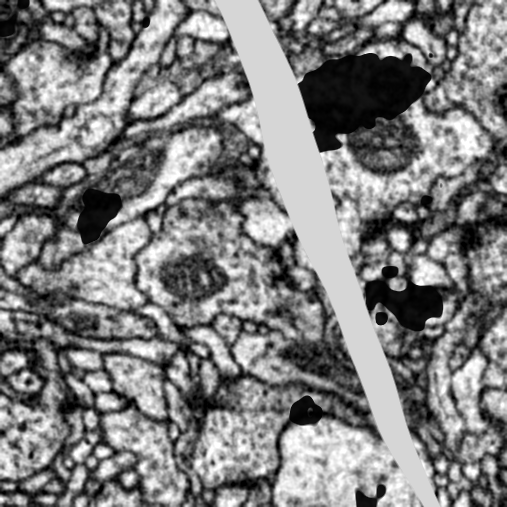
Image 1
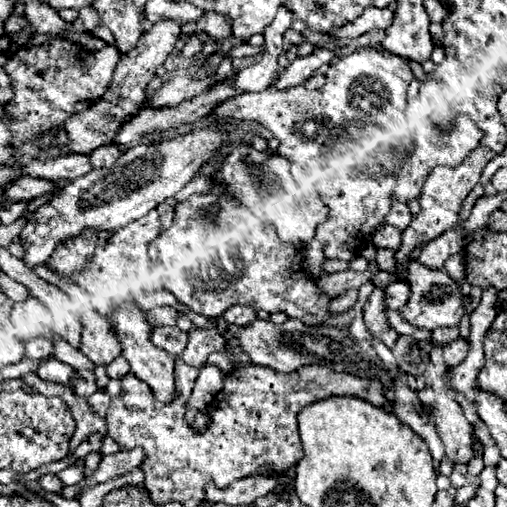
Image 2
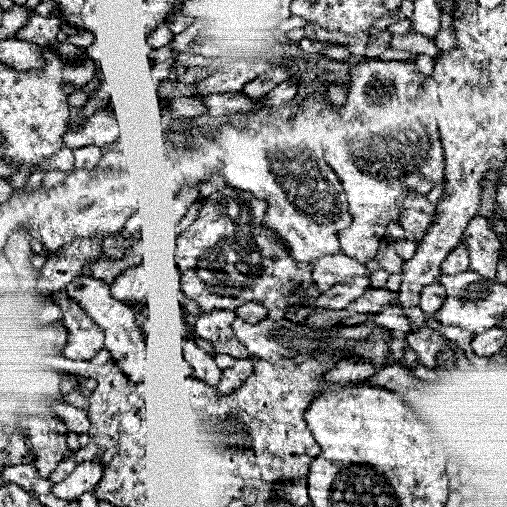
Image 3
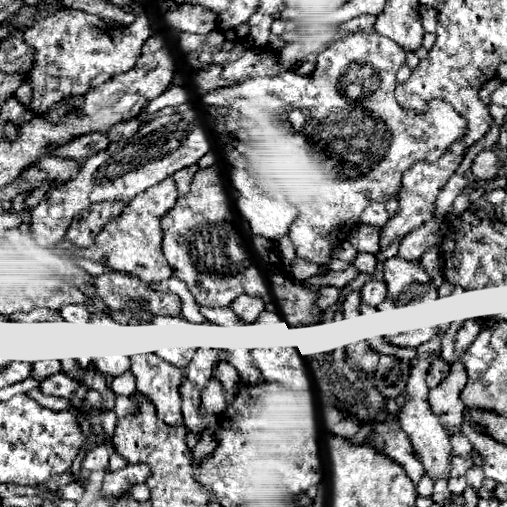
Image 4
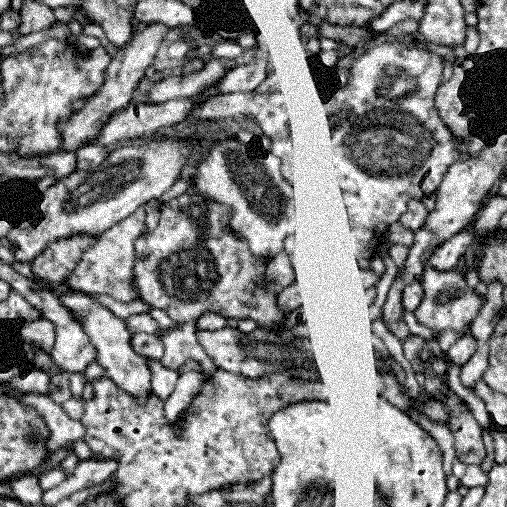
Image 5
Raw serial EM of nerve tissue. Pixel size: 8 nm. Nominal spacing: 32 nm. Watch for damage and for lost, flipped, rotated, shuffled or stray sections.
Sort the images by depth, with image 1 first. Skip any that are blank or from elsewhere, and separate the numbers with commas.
1, 4, 2, 5, 3

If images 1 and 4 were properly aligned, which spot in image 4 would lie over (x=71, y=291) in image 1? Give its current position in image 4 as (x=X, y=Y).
(x=102, y=261)

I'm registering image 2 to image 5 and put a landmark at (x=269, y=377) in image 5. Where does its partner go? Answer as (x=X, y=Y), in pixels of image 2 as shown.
(x=300, y=368)

